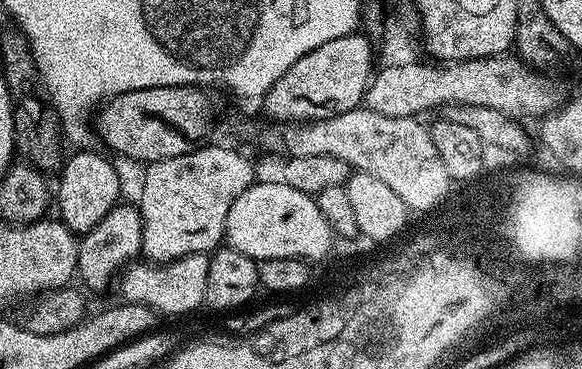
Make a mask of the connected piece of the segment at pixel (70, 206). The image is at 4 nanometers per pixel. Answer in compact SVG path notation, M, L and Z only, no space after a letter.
M75 151L75 154L64 160L57 185L57 209L59 205L58 220L71 228L72 233L82 235L93 231L115 205L120 204L119 173L99 153L91 151Z

